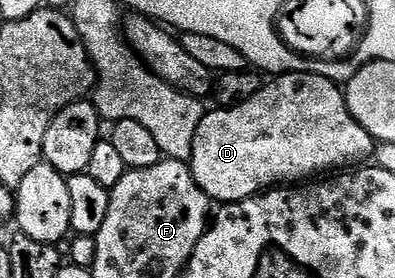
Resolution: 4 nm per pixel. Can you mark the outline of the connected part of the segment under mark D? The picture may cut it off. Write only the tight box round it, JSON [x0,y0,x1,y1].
[190,73,374,203]

